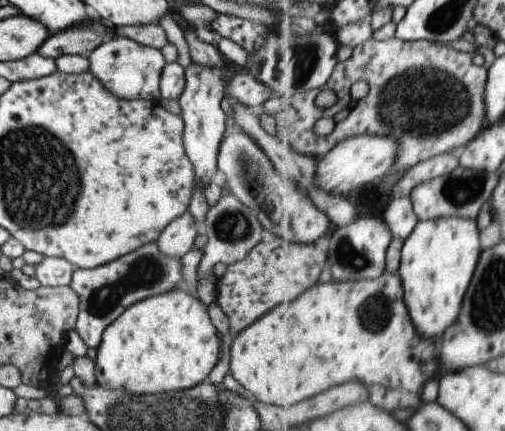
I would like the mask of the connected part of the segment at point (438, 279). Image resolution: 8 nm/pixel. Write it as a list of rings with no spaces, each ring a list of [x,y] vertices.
[[[448,216],[441,219],[419,221],[412,235],[404,240],[398,273],[404,284],[404,301],[412,316],[412,321],[421,334],[421,340],[423,337],[434,341],[438,338],[443,340],[444,332],[459,320],[465,295],[473,283],[477,265],[480,263],[484,251],[479,242],[479,231],[477,219]]]

